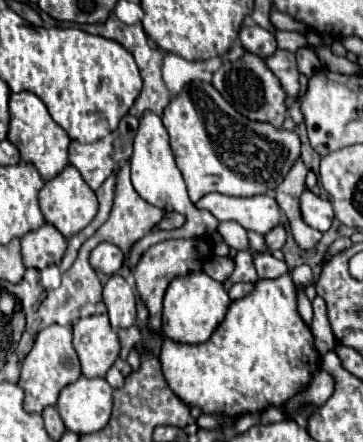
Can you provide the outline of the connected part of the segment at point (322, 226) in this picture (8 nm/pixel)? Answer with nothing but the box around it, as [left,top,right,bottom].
[299,190,335,232]

